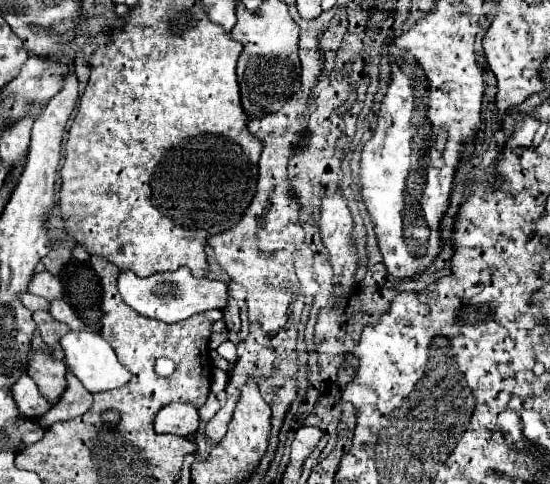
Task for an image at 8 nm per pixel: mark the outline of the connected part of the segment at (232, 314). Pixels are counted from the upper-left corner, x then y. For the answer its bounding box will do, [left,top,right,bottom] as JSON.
[223,299,241,333]

